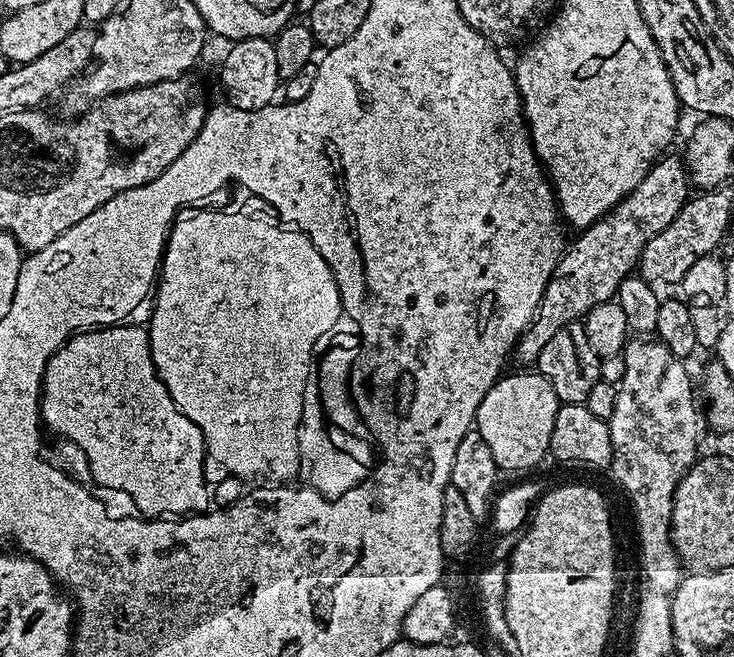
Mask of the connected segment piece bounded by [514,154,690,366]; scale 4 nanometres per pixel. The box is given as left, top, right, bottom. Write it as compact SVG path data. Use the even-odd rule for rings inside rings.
M672 154L655 161L626 199L620 201L608 215L588 225L569 248L567 245L563 249L528 331L516 341L514 360L524 364L520 366L535 365L538 354L542 354L542 346L546 346L558 330L583 321L594 306L613 299L639 265L646 242L670 226L689 198L690 181L685 163Z

